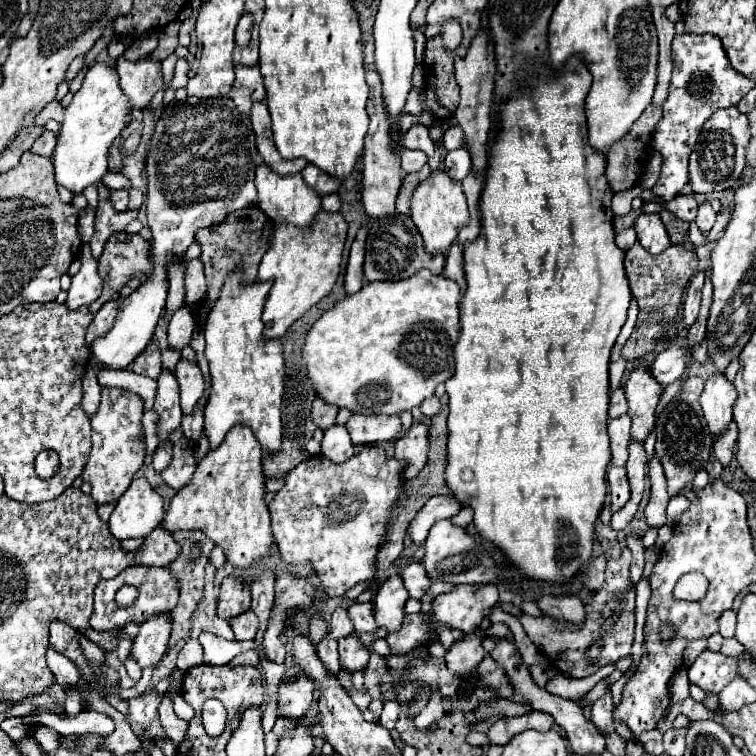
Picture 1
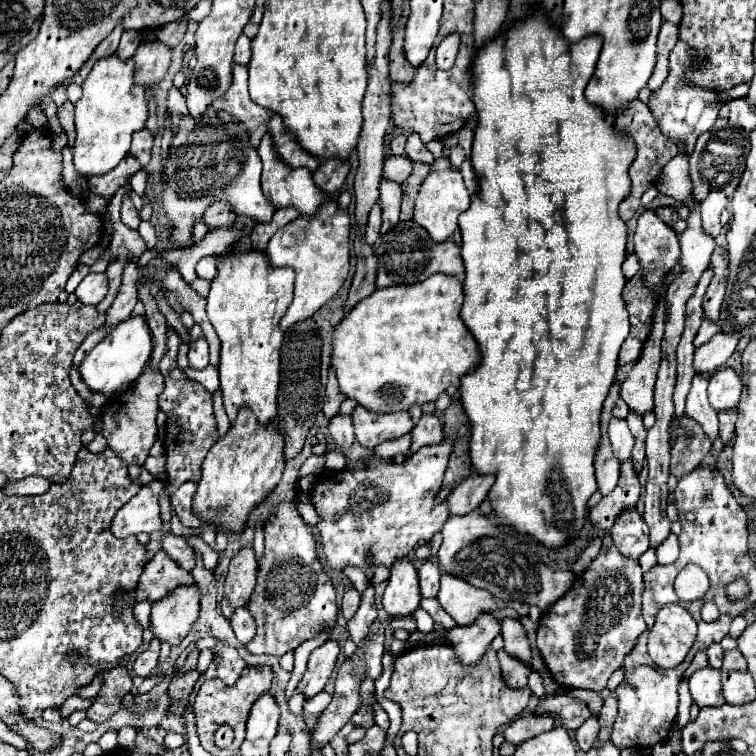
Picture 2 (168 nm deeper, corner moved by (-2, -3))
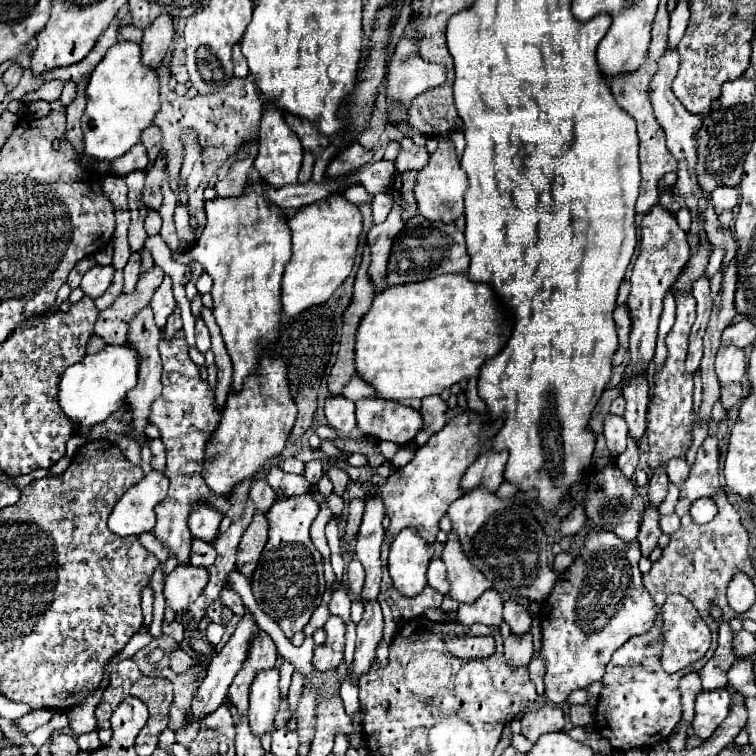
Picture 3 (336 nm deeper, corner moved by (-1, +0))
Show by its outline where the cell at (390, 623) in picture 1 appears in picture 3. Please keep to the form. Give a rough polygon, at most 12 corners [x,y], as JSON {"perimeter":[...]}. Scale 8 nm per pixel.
{"perimeter":[[402,530],[388,570],[396,590],[418,596],[434,546]]}

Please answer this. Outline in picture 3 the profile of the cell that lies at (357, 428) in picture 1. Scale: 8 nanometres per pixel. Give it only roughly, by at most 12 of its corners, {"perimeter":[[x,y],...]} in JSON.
{"perimeter":[[356,402],[364,436],[402,446],[422,416],[398,402]]}

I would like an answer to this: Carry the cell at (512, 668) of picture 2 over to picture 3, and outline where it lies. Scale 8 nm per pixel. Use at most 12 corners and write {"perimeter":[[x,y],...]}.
{"perimeter":[[508,636],[504,658],[510,668],[528,666],[532,636]]}

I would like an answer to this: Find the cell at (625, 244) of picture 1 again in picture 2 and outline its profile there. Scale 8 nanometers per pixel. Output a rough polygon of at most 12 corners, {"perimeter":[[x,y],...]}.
{"perimeter":[[635,253],[627,255],[623,263],[625,279],[635,277],[639,271]]}

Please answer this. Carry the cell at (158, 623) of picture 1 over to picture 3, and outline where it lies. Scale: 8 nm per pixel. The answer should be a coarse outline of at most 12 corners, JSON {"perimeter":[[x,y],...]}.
{"perimeter":[[176,566],[164,584],[166,606],[176,616],[208,584],[206,568]]}

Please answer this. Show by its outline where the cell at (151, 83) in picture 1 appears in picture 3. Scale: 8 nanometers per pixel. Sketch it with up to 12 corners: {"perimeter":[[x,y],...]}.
{"perimeter":[[172,16],[144,30],[142,64],[156,70],[174,36]]}

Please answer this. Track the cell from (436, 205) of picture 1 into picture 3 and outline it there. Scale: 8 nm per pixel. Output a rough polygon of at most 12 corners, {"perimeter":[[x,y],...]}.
{"perimeter":[[442,140],[414,186],[418,212],[452,224],[464,214],[468,178]]}

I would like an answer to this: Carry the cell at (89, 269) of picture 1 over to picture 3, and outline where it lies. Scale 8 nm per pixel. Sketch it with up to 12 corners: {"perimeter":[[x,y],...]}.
{"perimeter":[[94,264],[82,278],[80,290],[100,298],[112,282],[114,268]]}

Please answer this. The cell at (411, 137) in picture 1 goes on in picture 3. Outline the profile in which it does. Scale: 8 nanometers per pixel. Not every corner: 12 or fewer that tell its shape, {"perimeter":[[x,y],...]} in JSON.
{"perimeter":[[412,138],[400,140],[396,170],[420,170],[428,164],[428,150]]}

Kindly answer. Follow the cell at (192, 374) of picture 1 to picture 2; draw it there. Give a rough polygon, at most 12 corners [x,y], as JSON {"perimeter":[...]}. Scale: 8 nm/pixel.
{"perimeter":[[201,337],[189,345],[189,367],[209,365],[209,345]]}

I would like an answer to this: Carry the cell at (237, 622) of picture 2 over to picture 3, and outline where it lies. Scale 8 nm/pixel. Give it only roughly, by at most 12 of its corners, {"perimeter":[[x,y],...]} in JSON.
{"perimeter":[[222,590],[222,604],[238,618],[244,616],[246,606],[232,590]]}

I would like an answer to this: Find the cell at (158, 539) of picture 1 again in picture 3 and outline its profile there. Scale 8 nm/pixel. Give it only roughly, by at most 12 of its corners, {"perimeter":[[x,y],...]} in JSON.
{"perimeter":[[194,538],[190,564],[210,566],[216,560],[212,544]]}

